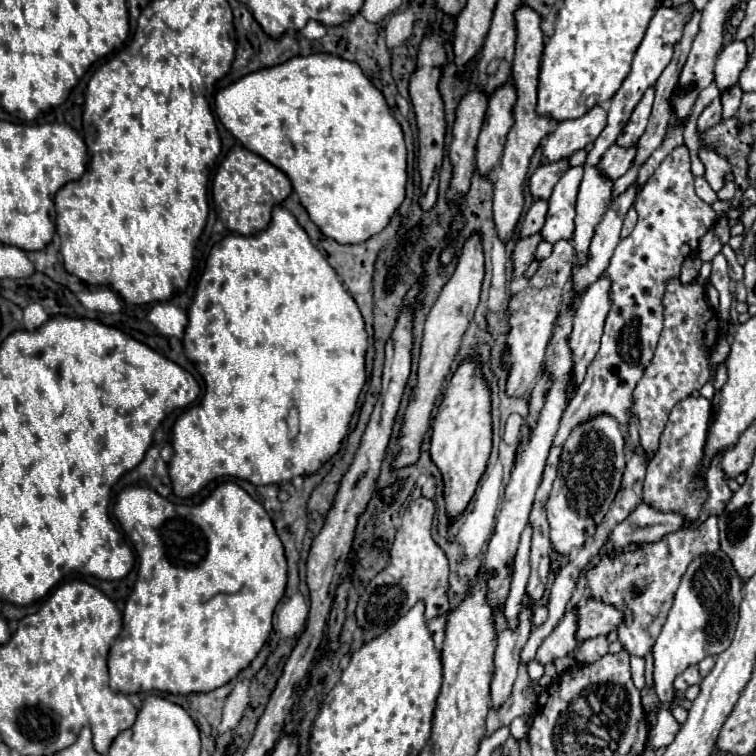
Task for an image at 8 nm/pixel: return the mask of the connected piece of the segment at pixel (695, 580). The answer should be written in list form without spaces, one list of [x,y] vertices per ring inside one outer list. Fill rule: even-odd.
[[[724,551],[702,555],[688,565],[676,591],[668,619],[652,647],[654,655],[654,691],[660,703],[674,699],[674,679],[686,667],[698,665],[708,655],[722,653],[730,643],[738,623],[738,605],[742,601],[742,579]]]

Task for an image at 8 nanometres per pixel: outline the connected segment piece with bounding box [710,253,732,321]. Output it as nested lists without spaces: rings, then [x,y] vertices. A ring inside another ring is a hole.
[[[718,253],[712,259],[712,273],[710,273],[710,283],[716,287],[716,291],[720,293],[720,309],[718,315],[720,319],[728,321],[730,319],[730,303],[732,303],[732,293],[730,293],[730,277],[728,277],[728,269],[724,269],[724,255]]]

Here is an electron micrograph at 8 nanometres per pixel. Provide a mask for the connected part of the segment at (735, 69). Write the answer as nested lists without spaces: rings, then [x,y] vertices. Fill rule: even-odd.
[[[732,41],[724,51],[720,53],[716,61],[716,71],[714,71],[714,81],[720,91],[730,89],[732,85],[738,83],[740,71],[746,67],[749,56],[744,41]]]

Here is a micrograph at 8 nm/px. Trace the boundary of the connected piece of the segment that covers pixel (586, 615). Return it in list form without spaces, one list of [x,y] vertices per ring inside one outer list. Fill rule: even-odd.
[[[590,599],[584,605],[578,605],[576,615],[578,615],[578,629],[576,629],[578,643],[598,635],[608,635],[624,619],[622,611],[598,599]]]

